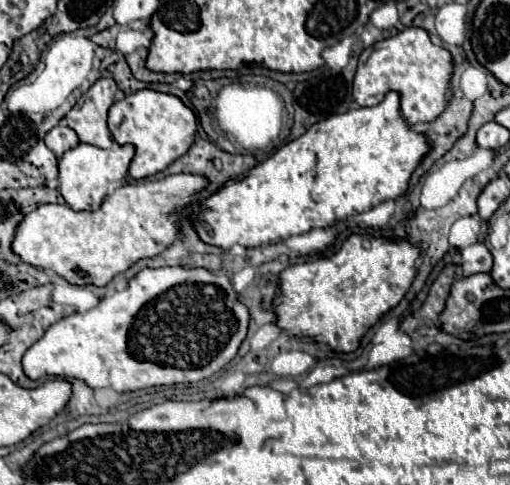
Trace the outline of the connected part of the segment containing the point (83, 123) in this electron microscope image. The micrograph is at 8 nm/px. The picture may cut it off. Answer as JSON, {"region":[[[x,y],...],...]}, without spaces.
{"region":[[[99,79],[67,113],[67,125],[79,135],[83,143],[103,149],[113,145],[113,137],[107,127],[107,111],[113,105],[117,89],[119,87],[113,79]]]}

